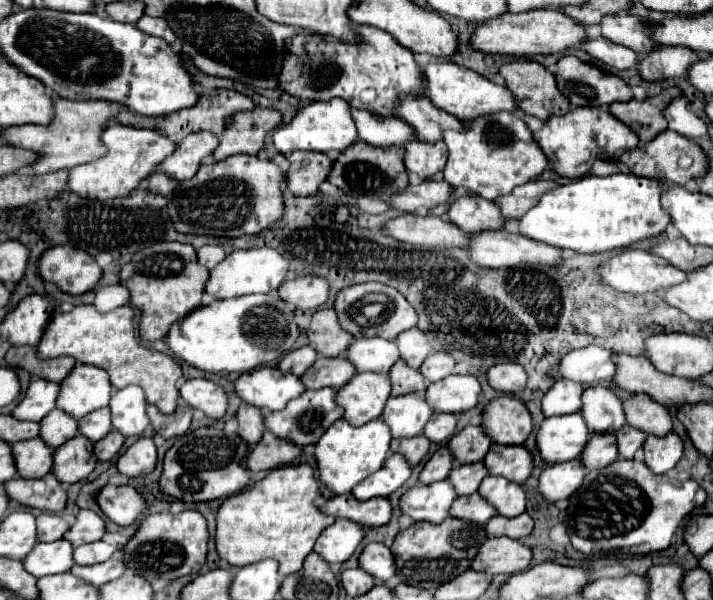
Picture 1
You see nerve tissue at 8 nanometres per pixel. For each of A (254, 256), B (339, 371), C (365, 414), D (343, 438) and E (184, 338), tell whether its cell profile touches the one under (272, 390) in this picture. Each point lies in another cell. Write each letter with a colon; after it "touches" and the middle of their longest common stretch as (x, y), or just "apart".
A: apart
B: touches (302, 384)
C: apart
D: apart
E: touches (245, 372)

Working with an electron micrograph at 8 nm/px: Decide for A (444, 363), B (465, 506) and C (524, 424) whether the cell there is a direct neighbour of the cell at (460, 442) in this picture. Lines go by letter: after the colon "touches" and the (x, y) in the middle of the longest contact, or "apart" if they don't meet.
A: apart
B: apart
C: touches (484, 433)

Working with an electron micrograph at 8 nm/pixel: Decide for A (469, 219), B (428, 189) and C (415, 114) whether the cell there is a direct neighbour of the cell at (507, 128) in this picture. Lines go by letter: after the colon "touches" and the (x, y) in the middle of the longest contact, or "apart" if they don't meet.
A: touches (482, 197)
B: touches (446, 181)
C: touches (454, 130)

